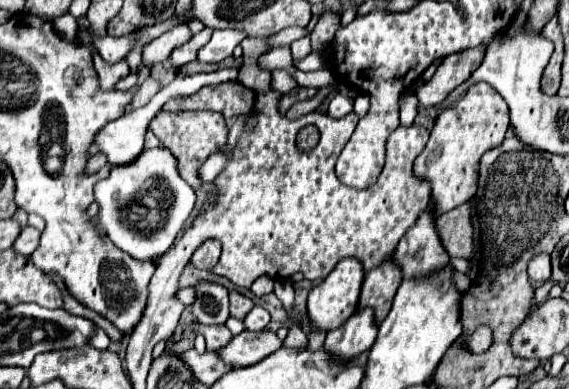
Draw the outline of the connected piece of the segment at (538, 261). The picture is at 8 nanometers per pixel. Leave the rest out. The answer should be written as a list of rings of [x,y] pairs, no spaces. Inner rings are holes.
[[[537,255],[529,263],[529,279],[537,283],[545,283],[551,277],[551,263],[549,255]]]

